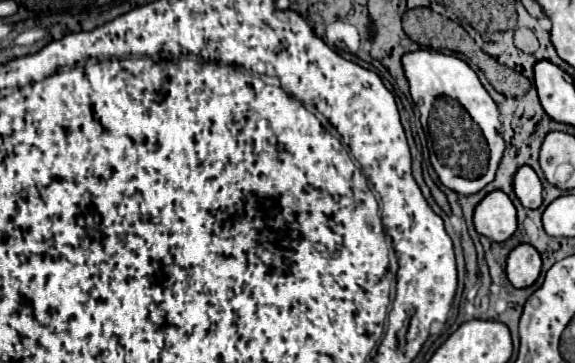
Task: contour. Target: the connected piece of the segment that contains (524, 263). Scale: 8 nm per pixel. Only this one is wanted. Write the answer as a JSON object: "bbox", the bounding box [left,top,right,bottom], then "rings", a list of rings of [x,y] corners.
{"bbox":[506,243,540,287],"rings":[[[528,243],[516,245],[506,259],[506,275],[514,287],[528,287],[540,275],[540,255]]]}

